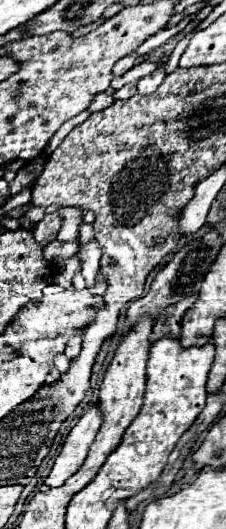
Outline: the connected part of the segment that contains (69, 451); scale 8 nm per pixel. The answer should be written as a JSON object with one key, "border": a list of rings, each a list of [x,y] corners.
{"border":[[[90,405],[90,409],[78,419],[78,423],[72,427],[70,435],[64,441],[64,447],[60,455],[54,461],[54,467],[50,475],[46,477],[48,487],[60,487],[66,483],[68,477],[72,477],[82,463],[86,461],[88,449],[96,439],[96,433],[102,423],[102,413],[98,405]]]}

